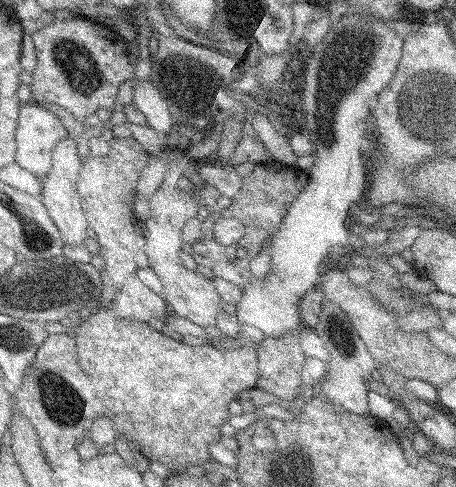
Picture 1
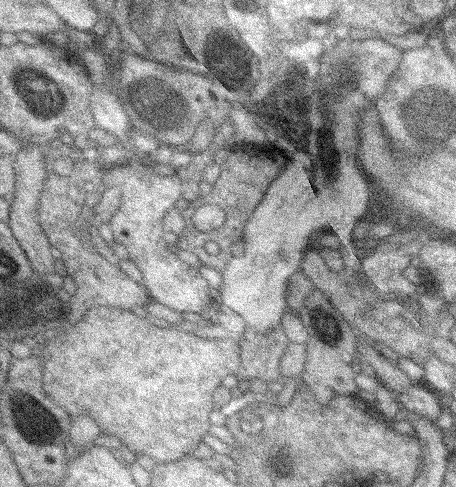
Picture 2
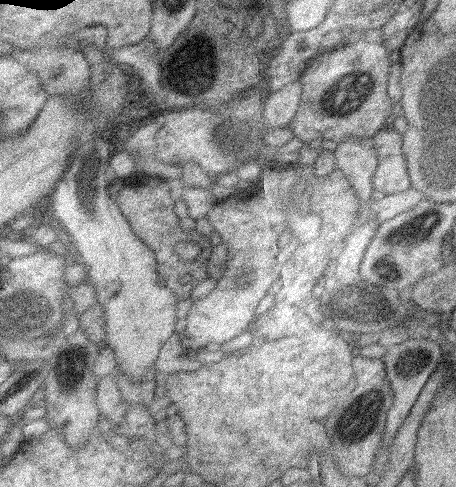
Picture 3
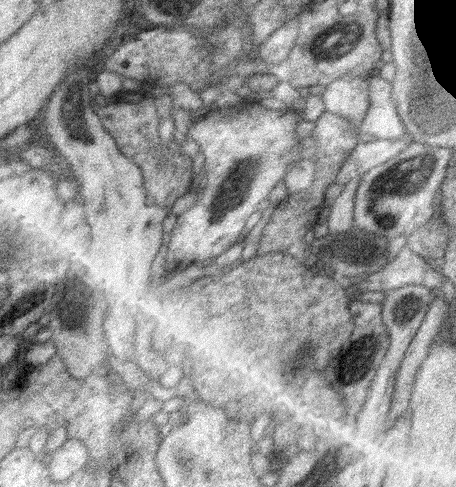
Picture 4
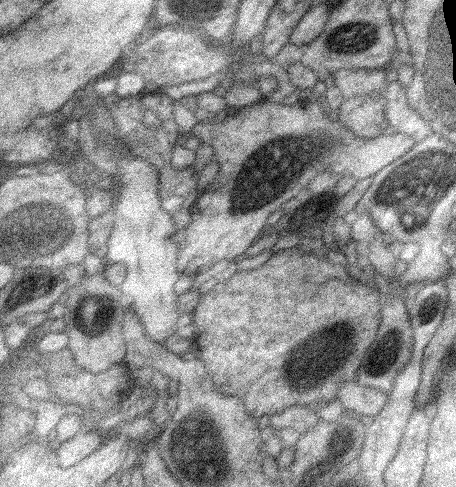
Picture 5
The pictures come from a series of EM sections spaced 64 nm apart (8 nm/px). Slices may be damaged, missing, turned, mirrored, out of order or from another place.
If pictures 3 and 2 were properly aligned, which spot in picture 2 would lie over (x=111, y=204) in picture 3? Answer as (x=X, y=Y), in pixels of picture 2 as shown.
(x=284, y=172)

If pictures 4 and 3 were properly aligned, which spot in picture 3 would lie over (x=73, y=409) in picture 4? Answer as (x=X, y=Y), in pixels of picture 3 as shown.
(x=70, y=484)

